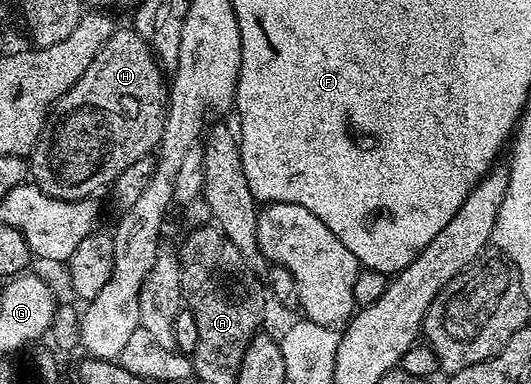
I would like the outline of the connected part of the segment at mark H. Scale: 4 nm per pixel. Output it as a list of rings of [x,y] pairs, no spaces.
[[[117,28],[106,39],[102,51],[94,55],[94,63],[82,71],[82,79],[56,100],[40,142],[30,154],[30,177],[48,197],[63,201],[82,201],[91,198],[99,189],[107,190],[113,181],[137,159],[149,156],[159,146],[164,130],[164,112],[168,110],[166,74],[148,44],[138,36],[135,28]]]

